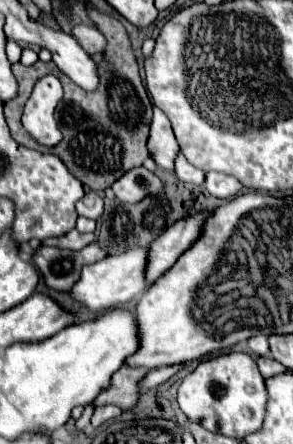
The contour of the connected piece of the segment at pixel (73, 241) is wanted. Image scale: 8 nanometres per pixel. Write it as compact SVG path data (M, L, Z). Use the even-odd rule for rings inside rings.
M76 229L64 233L62 237L56 239L46 239L44 245L52 245L52 247L60 247L60 249L82 249L88 243L92 243L96 239L94 233L78 233Z

